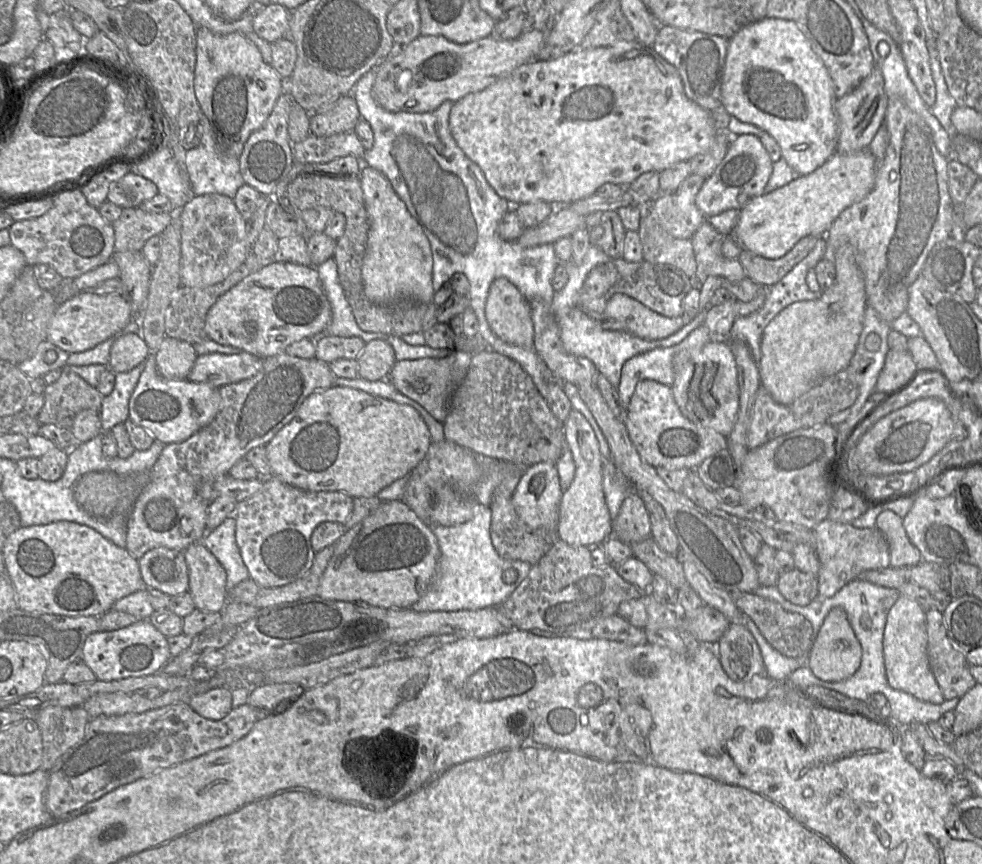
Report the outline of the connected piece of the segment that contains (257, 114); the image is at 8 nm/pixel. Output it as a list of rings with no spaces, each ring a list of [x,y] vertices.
[[[198,27],[194,92],[202,113],[214,130],[218,146],[224,153],[236,158],[240,156],[249,136],[267,120],[277,98],[284,91],[285,81],[270,63],[263,60],[260,50],[246,36],[237,32],[222,35],[205,27]]]

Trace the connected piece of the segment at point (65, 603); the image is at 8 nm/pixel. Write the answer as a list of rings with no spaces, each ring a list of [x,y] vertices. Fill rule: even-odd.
[[[72,521],[21,526],[7,537],[3,561],[15,589],[17,608],[28,612],[100,617],[111,610],[117,600],[144,588],[138,559],[95,529]]]

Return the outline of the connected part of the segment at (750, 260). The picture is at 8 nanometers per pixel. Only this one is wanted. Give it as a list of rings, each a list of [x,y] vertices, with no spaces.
[[[805,236],[783,257],[769,259],[749,250],[742,250],[738,260],[746,277],[759,285],[770,286],[783,278],[796,264],[802,261],[814,248],[819,238]]]

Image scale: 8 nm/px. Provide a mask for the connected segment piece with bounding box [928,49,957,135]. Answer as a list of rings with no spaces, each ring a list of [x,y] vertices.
[[[928,51],[932,78],[936,89],[936,98],[933,106],[930,107],[932,114],[939,121],[941,126],[950,134],[956,134],[952,128],[951,115],[957,107],[955,100],[948,91],[936,51]]]

